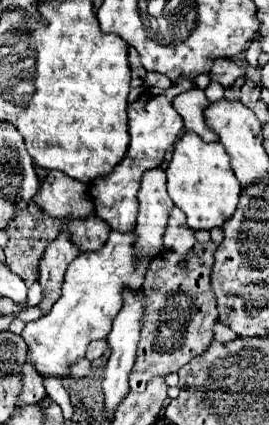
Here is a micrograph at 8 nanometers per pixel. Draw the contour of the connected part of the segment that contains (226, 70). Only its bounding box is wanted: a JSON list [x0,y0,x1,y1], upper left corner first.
[209,59,245,87]

